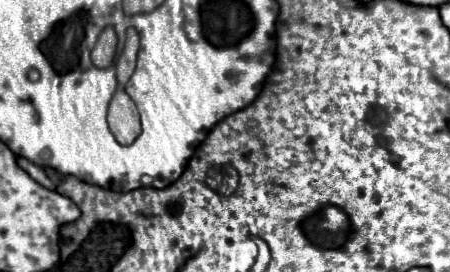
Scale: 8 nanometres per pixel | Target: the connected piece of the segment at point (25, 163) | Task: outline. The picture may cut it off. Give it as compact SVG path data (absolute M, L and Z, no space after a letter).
M17 156L17 164L35 180L35 182L39 182L41 186L45 186L45 188L49 188L49 190L53 190L53 182L45 176L45 172L43 172L43 168L39 168L37 164L33 164L33 162L29 162L27 158L23 158L23 156Z

